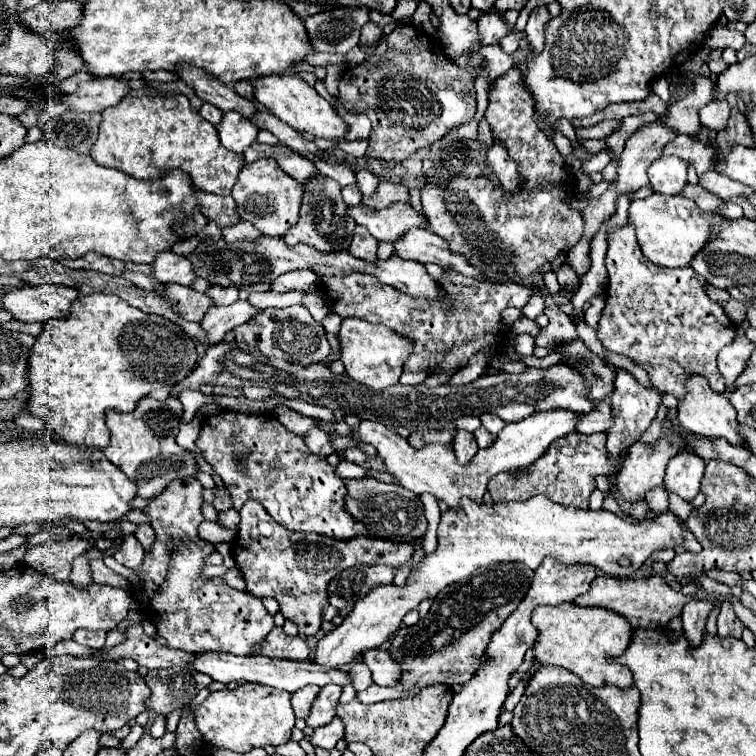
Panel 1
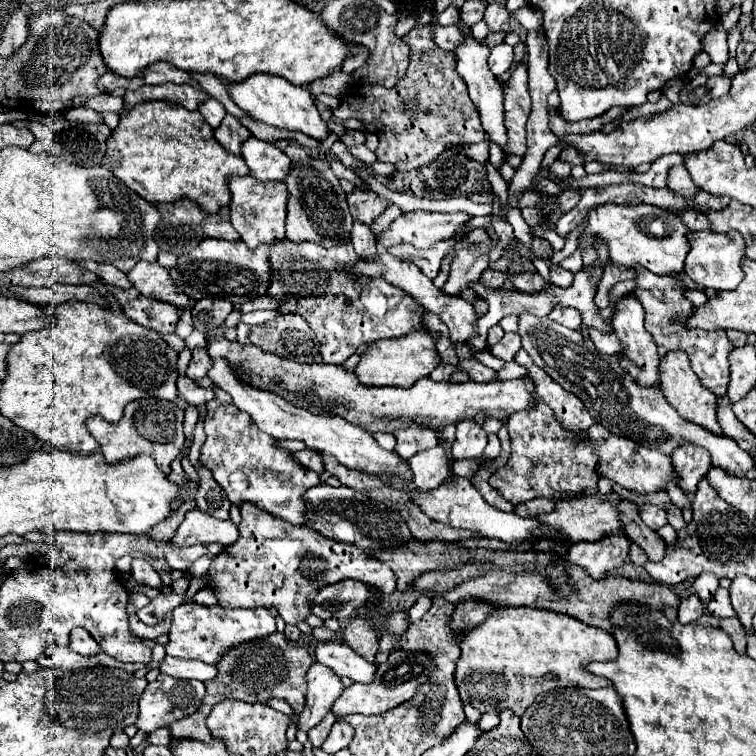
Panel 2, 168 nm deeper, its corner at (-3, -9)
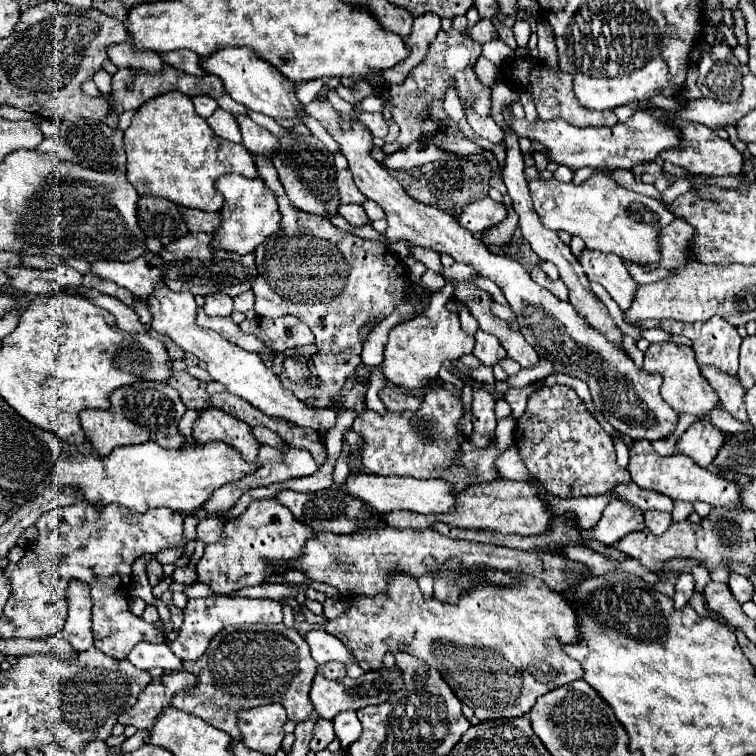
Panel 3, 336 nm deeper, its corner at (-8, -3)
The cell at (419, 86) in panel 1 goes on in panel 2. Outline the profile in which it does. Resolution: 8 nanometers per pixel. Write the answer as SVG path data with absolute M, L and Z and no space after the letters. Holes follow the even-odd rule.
M419 26L403 36L411 46L411 62L405 76L393 88L383 88L381 84L351 86L333 110L337 120L355 118L367 126L379 120L383 128L377 130L377 160L393 164L399 172L417 170L449 148L485 140L479 112L467 94L467 84L455 72L455 58L431 40L431 32L433 26Z

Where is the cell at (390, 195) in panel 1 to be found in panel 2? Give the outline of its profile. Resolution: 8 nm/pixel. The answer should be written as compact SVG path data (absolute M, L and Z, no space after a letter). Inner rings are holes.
M355 188L351 196L347 196L347 204L351 216L367 226L371 226L375 218L379 218L391 206L387 198L381 198L371 190L359 190L359 188Z

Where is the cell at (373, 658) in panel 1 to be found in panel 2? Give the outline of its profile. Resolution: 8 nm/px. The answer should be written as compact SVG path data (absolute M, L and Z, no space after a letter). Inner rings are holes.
M339 642L319 644L315 650L315 658L317 662L329 666L337 676L347 676L353 682L361 682L361 684L371 684L377 672L375 664L367 662L353 648Z

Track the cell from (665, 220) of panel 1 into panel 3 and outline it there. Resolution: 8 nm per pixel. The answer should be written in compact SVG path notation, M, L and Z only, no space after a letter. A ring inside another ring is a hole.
M600 172L592 174L578 186L574 182L558 182L556 178L550 178L534 180L528 184L528 188L534 210L546 228L580 236L590 250L612 252L624 260L634 260L638 264L650 264L660 258L660 230L674 220L674 214L670 214L660 200L620 188L616 182L612 182L610 176Z

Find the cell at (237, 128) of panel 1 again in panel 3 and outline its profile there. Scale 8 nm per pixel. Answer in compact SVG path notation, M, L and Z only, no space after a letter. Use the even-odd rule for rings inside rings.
M218 108L206 122L220 138L224 138L228 142L240 142L242 140L240 138L240 128L236 126L236 118L226 110Z

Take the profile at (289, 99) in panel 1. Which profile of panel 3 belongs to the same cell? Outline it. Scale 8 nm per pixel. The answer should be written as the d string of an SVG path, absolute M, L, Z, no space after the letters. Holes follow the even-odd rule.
M222 48L216 50L212 56L206 56L200 60L200 66L218 78L222 78L228 94L236 100L242 102L246 108L262 112L274 120L290 120L298 118L298 110L302 108L300 100L296 98L294 84L284 78L270 62L264 58L256 56L250 48Z

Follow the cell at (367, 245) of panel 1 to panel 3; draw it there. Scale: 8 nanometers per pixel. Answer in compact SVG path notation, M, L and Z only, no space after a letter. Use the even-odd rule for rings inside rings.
M340 204L340 216L344 216L352 226L364 226L368 224L368 216L362 206L358 204Z

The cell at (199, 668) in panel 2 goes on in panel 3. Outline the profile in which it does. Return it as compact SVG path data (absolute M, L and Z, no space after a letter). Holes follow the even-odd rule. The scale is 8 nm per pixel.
M166 642L162 644L136 644L130 654L128 660L140 668L140 670L150 670L150 668L164 668L164 670L180 670L182 660L174 656L174 652L170 650L170 646Z

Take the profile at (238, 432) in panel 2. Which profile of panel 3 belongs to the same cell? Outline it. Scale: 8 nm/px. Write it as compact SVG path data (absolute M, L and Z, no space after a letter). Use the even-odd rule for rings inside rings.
M208 408L200 412L192 426L192 436L202 438L202 442L222 440L240 450L246 462L256 462L258 442L252 438L252 428L222 410Z

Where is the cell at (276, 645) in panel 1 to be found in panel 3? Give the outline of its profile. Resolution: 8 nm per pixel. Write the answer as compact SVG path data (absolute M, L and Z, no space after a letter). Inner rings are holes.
M284 624L228 626L212 638L202 658L196 662L184 660L182 670L194 674L198 682L192 690L180 690L172 698L172 706L206 720L234 740L242 740L236 724L240 710L280 702L292 722L304 722L312 714L308 690L318 664L312 660L304 638Z

